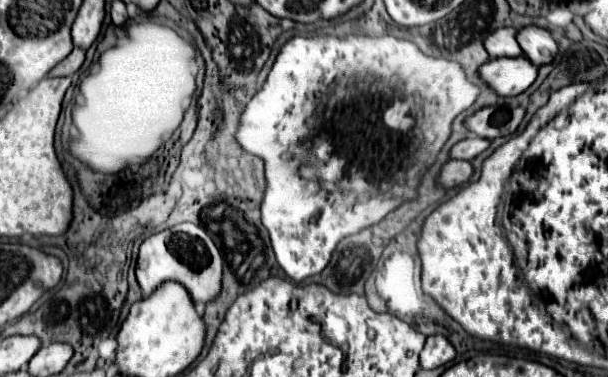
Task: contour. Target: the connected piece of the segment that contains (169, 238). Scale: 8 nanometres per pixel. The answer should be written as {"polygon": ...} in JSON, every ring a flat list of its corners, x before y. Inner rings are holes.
{"polygon":[[179,223,149,235,139,247,137,281,143,289,143,297,149,297,163,281,179,281,191,293,193,301,207,303,219,295,221,289,223,259,211,237,195,223]]}

